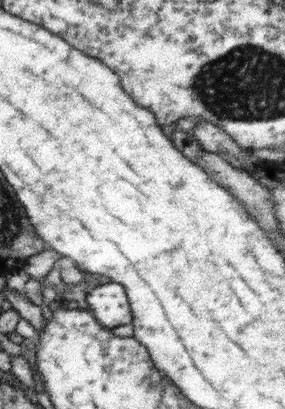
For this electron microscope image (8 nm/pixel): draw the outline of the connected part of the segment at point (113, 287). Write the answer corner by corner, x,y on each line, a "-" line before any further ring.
110,282
92,287
85,301
96,321
108,329
126,326
134,321
126,289
119,283

